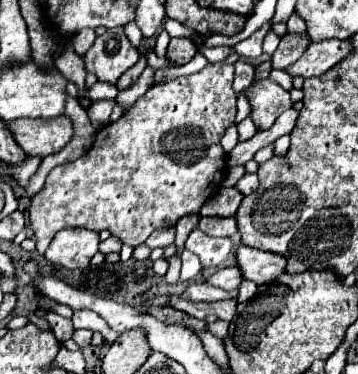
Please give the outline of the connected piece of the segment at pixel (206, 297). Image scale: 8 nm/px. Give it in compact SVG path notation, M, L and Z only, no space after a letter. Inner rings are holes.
M193 283L186 287L186 291L180 297L196 303L196 301L218 301L218 299L228 299L228 297L236 297L236 295L238 295L238 291L228 293L228 291L206 283Z

